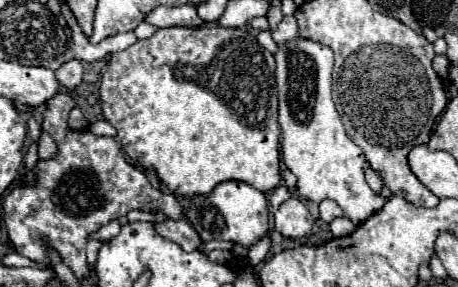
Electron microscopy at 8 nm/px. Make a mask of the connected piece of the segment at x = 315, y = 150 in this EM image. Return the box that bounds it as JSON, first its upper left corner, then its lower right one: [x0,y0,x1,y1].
[275,37,385,225]

